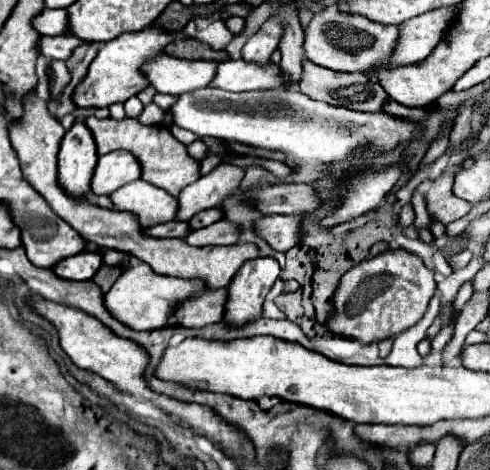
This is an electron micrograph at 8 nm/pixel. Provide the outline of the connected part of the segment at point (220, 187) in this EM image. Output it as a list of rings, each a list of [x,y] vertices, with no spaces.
[[[222,163],[208,175],[200,177],[196,183],[188,185],[186,191],[178,195],[180,209],[178,209],[178,221],[188,221],[192,215],[198,211],[210,209],[220,205],[224,199],[228,199],[230,191],[236,191],[244,179],[246,169],[232,165],[232,163]]]

